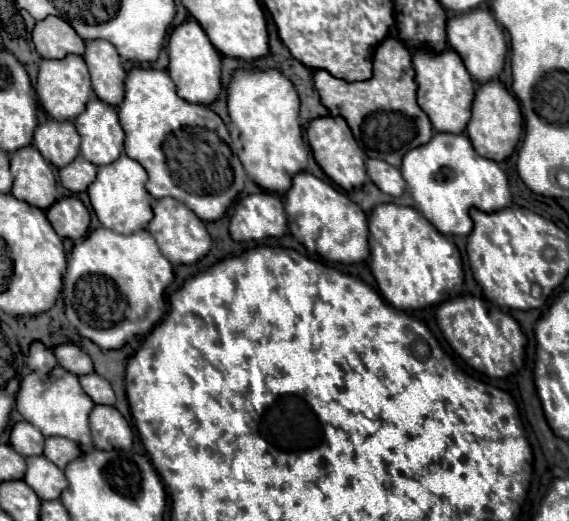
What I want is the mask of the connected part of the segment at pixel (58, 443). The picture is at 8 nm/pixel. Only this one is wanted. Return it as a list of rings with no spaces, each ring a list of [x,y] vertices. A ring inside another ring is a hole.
[[[50,436],[44,442],[44,456],[50,462],[54,462],[58,468],[64,468],[70,460],[74,460],[78,456],[78,444],[68,438]]]

